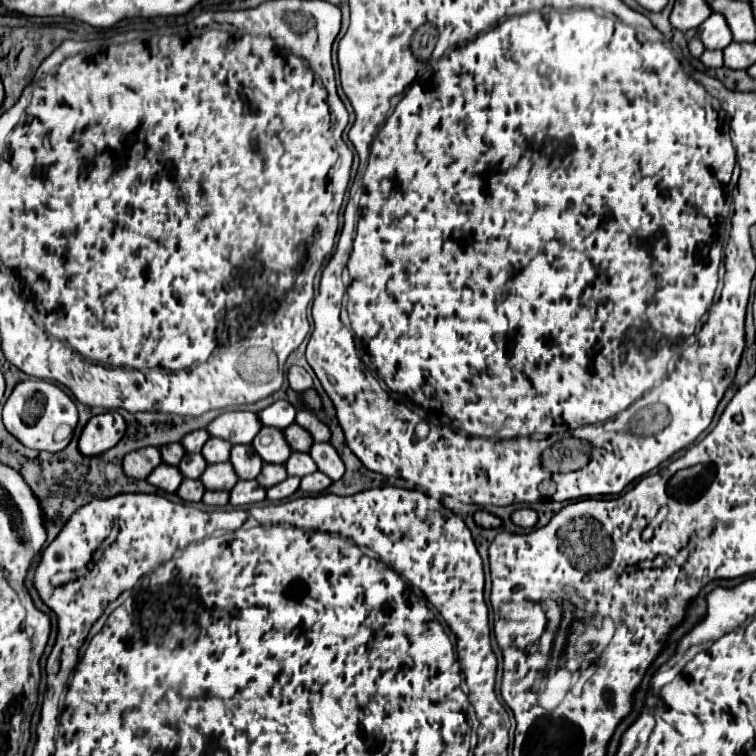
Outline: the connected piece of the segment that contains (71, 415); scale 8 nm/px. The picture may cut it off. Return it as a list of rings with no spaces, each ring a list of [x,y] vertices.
[[[43,379],[21,381],[13,389],[11,397],[3,407],[3,423],[7,431],[13,437],[17,437],[25,447],[39,451],[61,451],[63,447],[67,447],[73,437],[77,421],[79,413],[73,399],[55,383]]]

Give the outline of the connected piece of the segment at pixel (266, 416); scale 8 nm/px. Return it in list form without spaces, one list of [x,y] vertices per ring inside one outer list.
[[[275,401],[267,409],[263,409],[259,415],[261,415],[263,425],[277,427],[277,429],[287,429],[295,421],[297,409],[289,401]]]

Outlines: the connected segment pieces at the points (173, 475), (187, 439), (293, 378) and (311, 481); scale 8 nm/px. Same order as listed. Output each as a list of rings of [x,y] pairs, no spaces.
[[[161,463],[157,469],[153,469],[153,473],[147,477],[147,481],[159,489],[175,493],[183,481],[183,473],[173,465]]]
[[[197,429],[197,431],[191,431],[189,435],[185,435],[185,437],[181,439],[181,443],[183,443],[185,451],[195,453],[195,451],[201,451],[201,449],[203,449],[203,445],[207,443],[209,437],[211,437],[211,435],[209,435],[205,429]]]
[[[293,365],[293,367],[289,369],[287,379],[289,379],[291,389],[293,389],[293,391],[297,391],[297,393],[307,391],[307,389],[311,389],[311,387],[313,387],[313,379],[311,379],[311,375],[309,375],[303,367],[299,367],[299,365]]]
[[[317,471],[317,473],[307,475],[305,479],[301,479],[301,491],[305,491],[305,493],[321,493],[321,491],[325,491],[331,483],[333,483],[333,481],[331,481],[325,473]]]

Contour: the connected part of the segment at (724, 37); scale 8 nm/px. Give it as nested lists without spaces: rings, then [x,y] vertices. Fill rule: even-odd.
[[[713,13],[709,17],[709,21],[701,23],[699,35],[701,35],[701,41],[705,43],[707,49],[725,49],[733,41],[733,35],[729,33],[727,21],[721,13]]]

